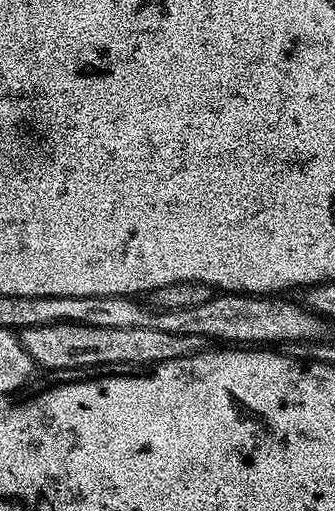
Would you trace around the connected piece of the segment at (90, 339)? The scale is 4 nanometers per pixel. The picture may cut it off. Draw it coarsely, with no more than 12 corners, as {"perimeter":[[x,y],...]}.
{"perimeter":[[151,324],[21,330],[37,367],[151,368],[205,339]]}

